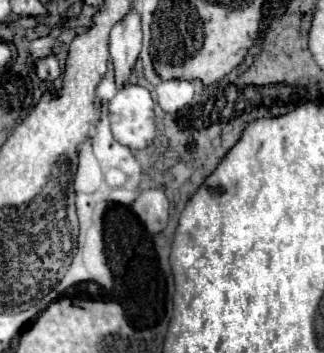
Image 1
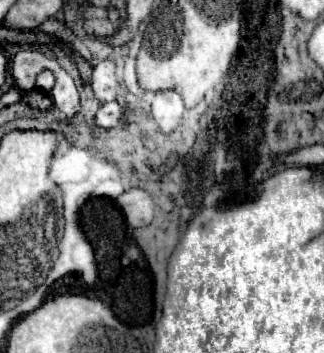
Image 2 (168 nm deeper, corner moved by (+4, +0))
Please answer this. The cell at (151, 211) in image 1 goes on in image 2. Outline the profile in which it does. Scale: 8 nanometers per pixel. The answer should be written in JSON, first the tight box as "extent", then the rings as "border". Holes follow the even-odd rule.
{"extent":[117,188,155,228],"border":[[[139,188],[127,190],[121,196],[117,196],[117,204],[121,206],[127,218],[127,224],[131,228],[141,228],[141,226],[151,224],[155,206],[153,206],[151,196],[145,190],[139,190]]]}

